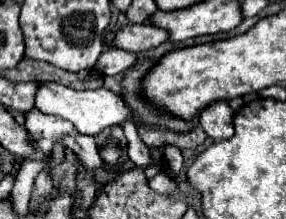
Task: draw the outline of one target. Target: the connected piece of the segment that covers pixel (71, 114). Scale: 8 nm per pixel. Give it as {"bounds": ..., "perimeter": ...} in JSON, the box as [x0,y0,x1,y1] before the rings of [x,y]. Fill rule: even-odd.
{"bounds":[35,82,131,136],"perimeter":[[[47,82],[47,84],[41,84],[37,88],[35,108],[45,112],[45,114],[57,114],[57,116],[63,116],[65,120],[71,120],[73,126],[81,134],[87,134],[87,136],[97,136],[103,128],[121,124],[131,116],[129,108],[123,104],[123,100],[115,92],[111,92],[107,88],[77,92],[77,90],[71,90],[71,88],[63,86],[63,84],[57,84],[57,82]]]}

